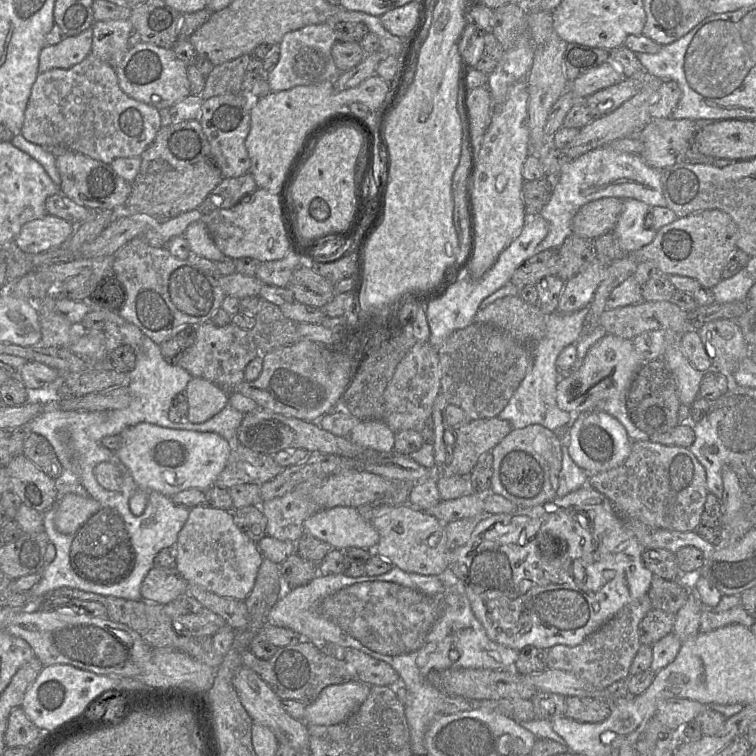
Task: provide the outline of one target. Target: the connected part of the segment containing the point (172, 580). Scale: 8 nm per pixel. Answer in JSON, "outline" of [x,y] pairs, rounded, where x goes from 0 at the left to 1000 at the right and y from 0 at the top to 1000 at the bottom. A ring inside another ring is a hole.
{"outline":[[[202,750],[187,772],[188,794],[220,800],[246,784],[249,770],[233,751]]]}

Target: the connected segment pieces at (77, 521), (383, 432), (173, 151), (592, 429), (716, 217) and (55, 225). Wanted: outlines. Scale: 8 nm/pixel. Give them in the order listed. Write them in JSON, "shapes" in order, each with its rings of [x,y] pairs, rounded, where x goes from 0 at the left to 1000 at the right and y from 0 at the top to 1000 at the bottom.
{"shapes":[[[[91,652],[78,667],[71,685],[73,697],[82,706],[99,708],[132,673],[132,665],[118,655]]],[[[508,556],[476,557],[462,573],[466,585],[501,598],[521,597],[522,571]]],[[[261,159],[214,165],[205,184],[185,208],[187,220],[173,242],[173,255],[167,272],[155,286],[183,280],[201,287],[233,287],[242,280],[261,276],[296,237]]],[[[776,542],[761,548],[754,569],[751,595],[758,610],[779,628],[820,616],[833,602],[836,583],[825,563],[811,550],[794,544]]],[[[935,276],[897,287],[869,306],[864,319],[835,336],[843,348],[862,345],[877,364],[898,364],[922,370],[942,382],[952,370],[967,335],[975,329],[976,300],[958,279]]],[[[61,283],[32,296],[19,323],[38,335],[52,335],[83,324],[101,299],[82,288]]]]}

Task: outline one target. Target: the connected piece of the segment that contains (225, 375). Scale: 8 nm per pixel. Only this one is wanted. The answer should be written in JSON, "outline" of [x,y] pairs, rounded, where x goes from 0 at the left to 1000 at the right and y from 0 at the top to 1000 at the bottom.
{"outline":[[[275,425],[258,433],[258,450],[239,467],[234,483],[247,489],[254,499],[276,503],[304,521],[323,503],[327,481],[343,468],[331,438],[307,427],[286,431]]]}

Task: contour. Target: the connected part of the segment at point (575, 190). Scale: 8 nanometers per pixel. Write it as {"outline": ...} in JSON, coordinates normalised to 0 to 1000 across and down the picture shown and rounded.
{"outline":[[[807,192],[784,197],[747,217],[726,267],[716,284],[726,295],[724,312],[709,327],[709,335],[729,327],[741,327],[758,310],[757,291],[766,276],[784,265],[811,261],[841,263],[862,274],[882,274],[874,245],[876,225],[858,220],[844,204],[819,201]]]}

